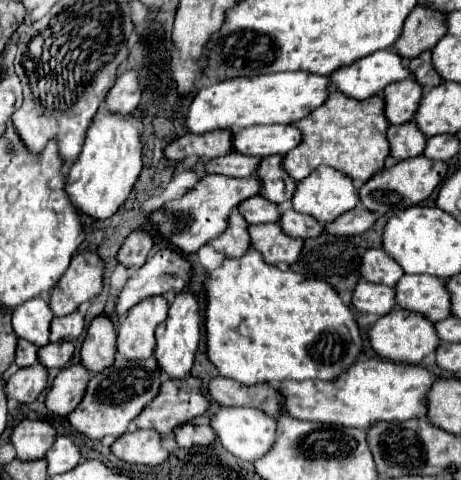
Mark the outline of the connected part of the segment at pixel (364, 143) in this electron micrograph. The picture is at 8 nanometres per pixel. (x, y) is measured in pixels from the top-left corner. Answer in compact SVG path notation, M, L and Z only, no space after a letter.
M333 87L329 99L295 125L301 129L303 141L283 159L283 167L295 177L295 181L305 179L319 165L329 165L343 171L351 179L365 183L385 167L385 159L389 157L389 121L385 117L385 101L381 95L357 101L345 97Z

